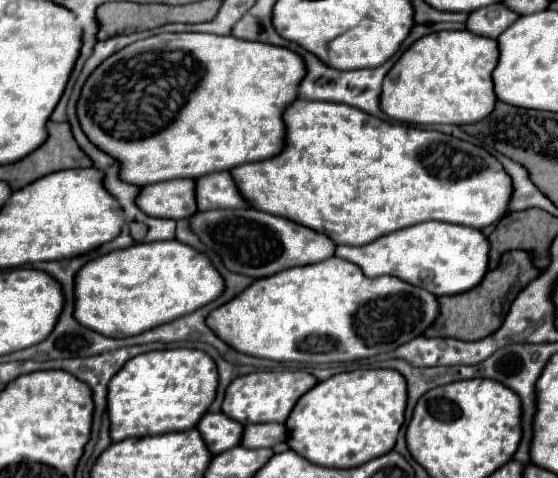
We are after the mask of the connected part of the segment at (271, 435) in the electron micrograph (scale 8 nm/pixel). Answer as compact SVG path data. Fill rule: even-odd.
M262 423L248 425L242 437L242 447L258 449L258 447L274 447L280 441L286 441L288 429L282 423Z

